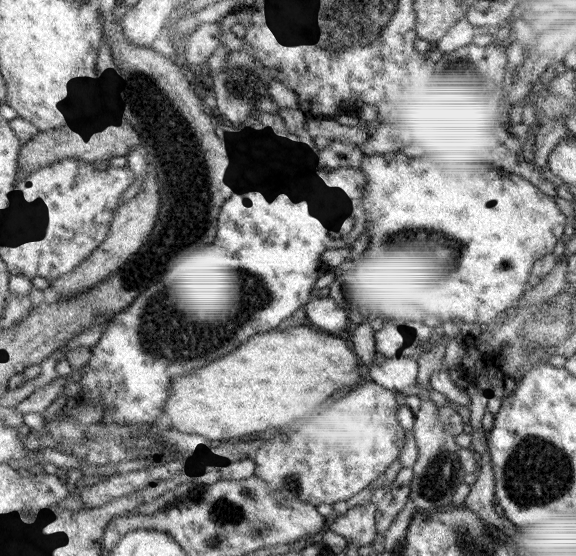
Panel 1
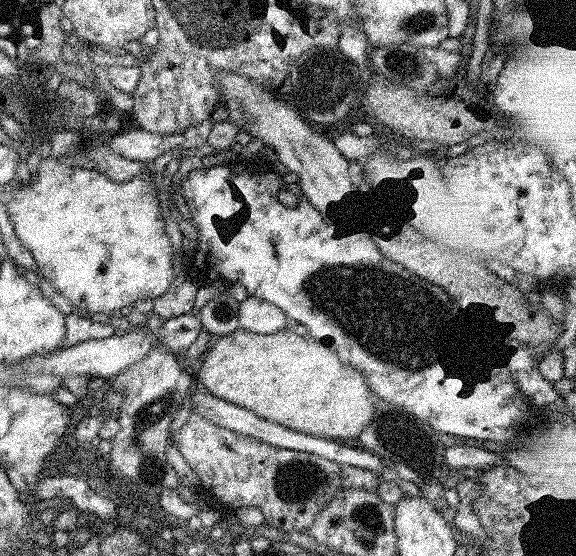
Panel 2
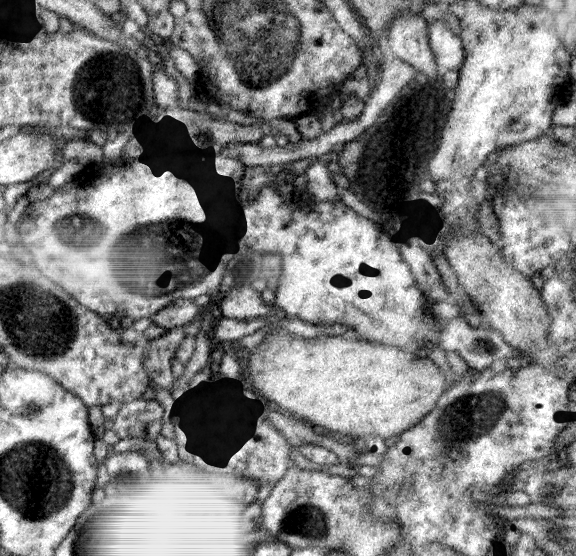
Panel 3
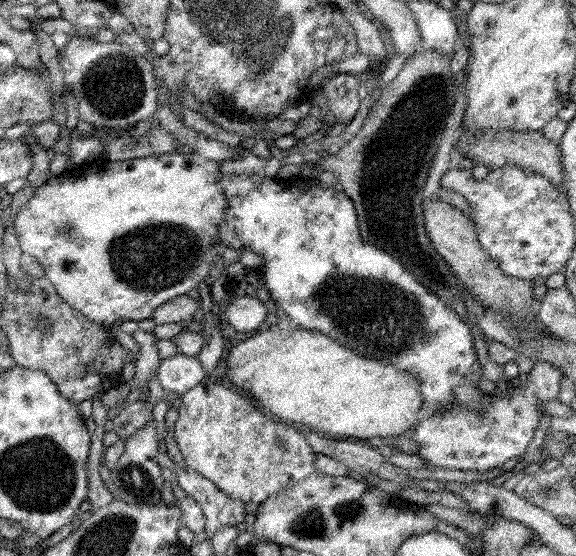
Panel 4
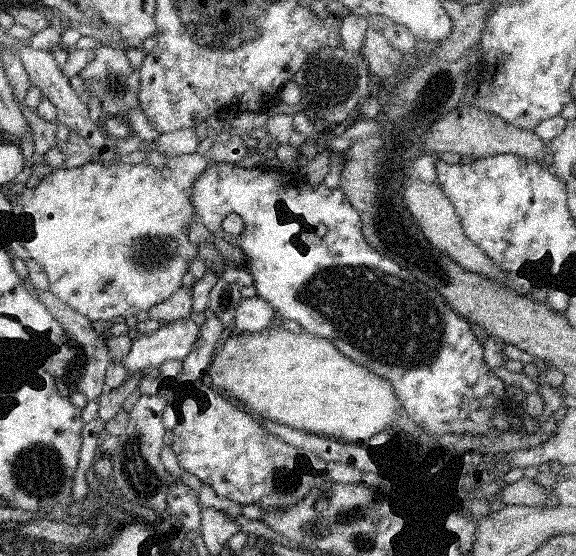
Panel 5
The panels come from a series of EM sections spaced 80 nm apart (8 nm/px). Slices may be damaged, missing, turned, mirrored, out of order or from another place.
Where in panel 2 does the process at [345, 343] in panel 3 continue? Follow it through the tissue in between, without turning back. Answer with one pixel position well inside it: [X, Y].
[284, 377]

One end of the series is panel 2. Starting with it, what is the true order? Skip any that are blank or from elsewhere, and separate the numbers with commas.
2, 5, 1, 4, 3

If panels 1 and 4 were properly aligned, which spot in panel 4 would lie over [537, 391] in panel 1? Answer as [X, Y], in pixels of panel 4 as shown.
[38, 391]

